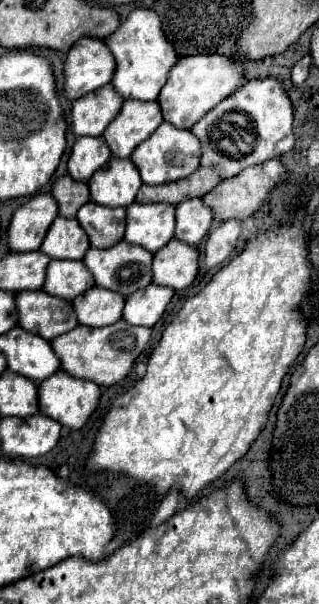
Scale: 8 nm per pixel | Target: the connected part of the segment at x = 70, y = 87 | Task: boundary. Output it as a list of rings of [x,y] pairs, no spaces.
[[[80,38],[68,52],[64,64],[64,94],[68,100],[78,100],[84,94],[98,90],[112,80],[116,62],[98,38]]]

